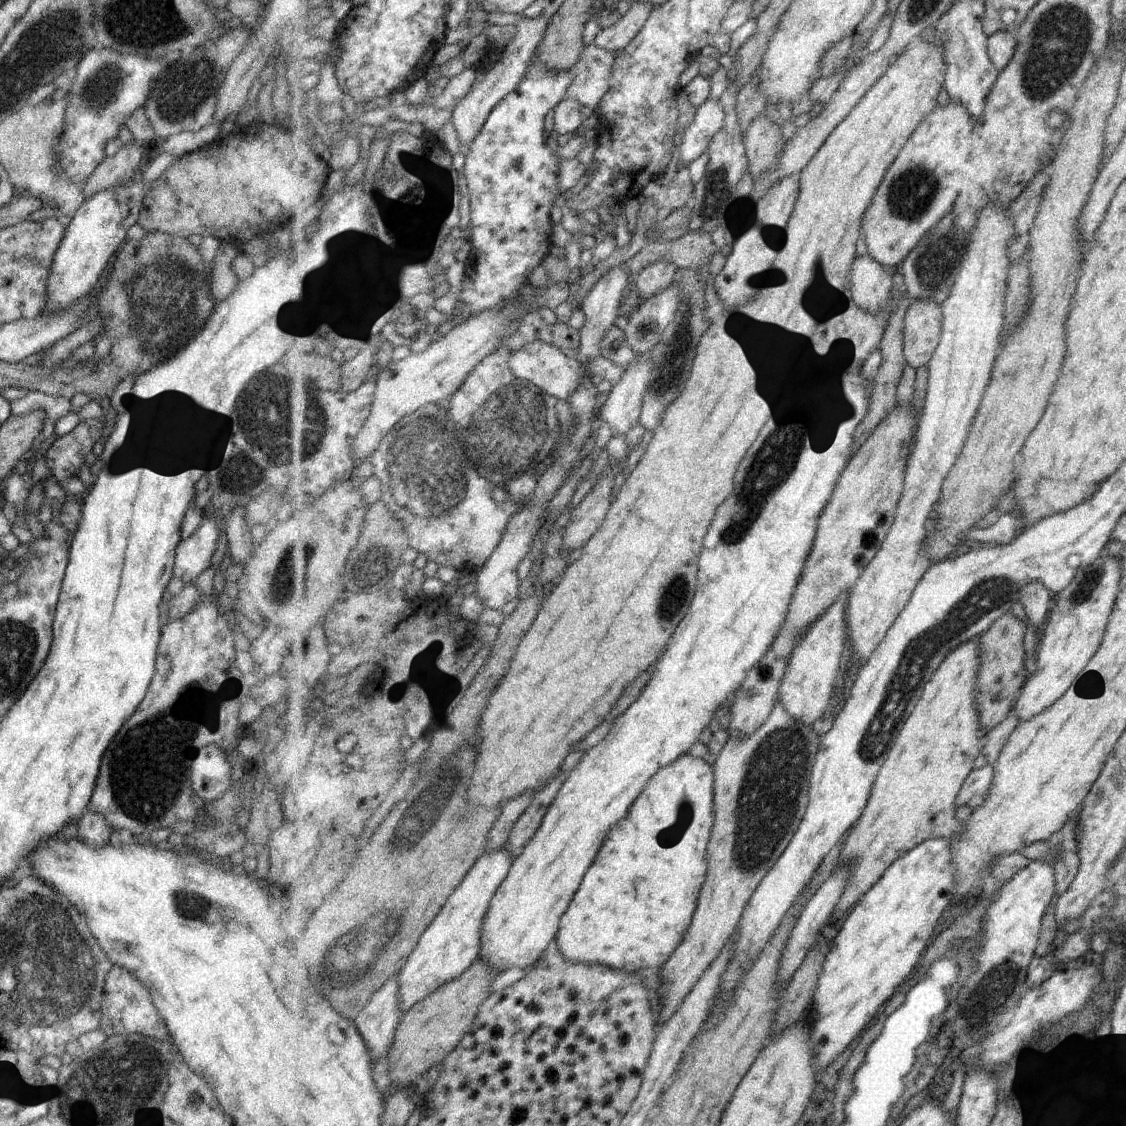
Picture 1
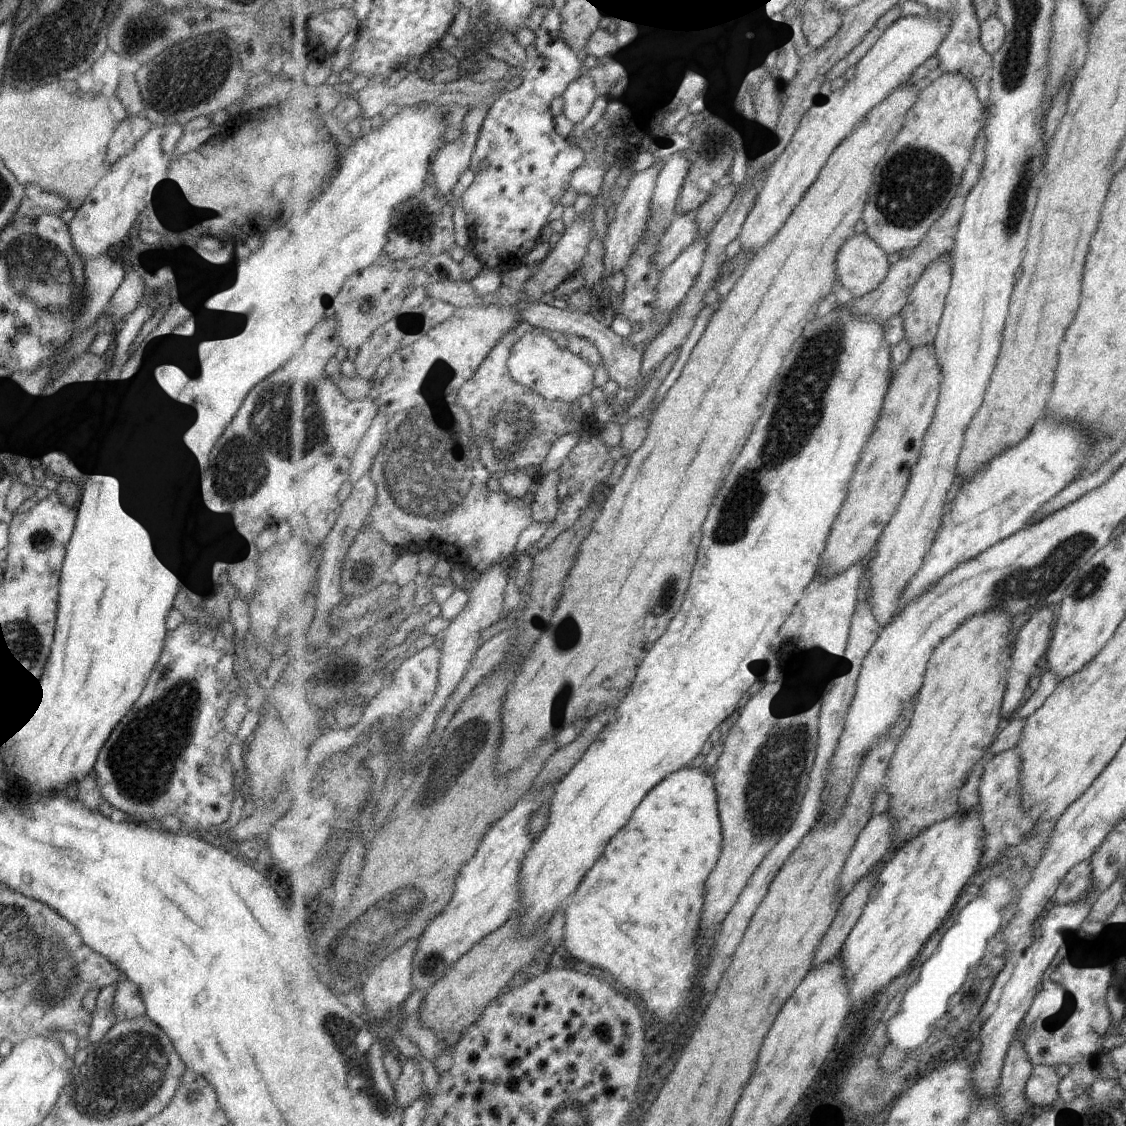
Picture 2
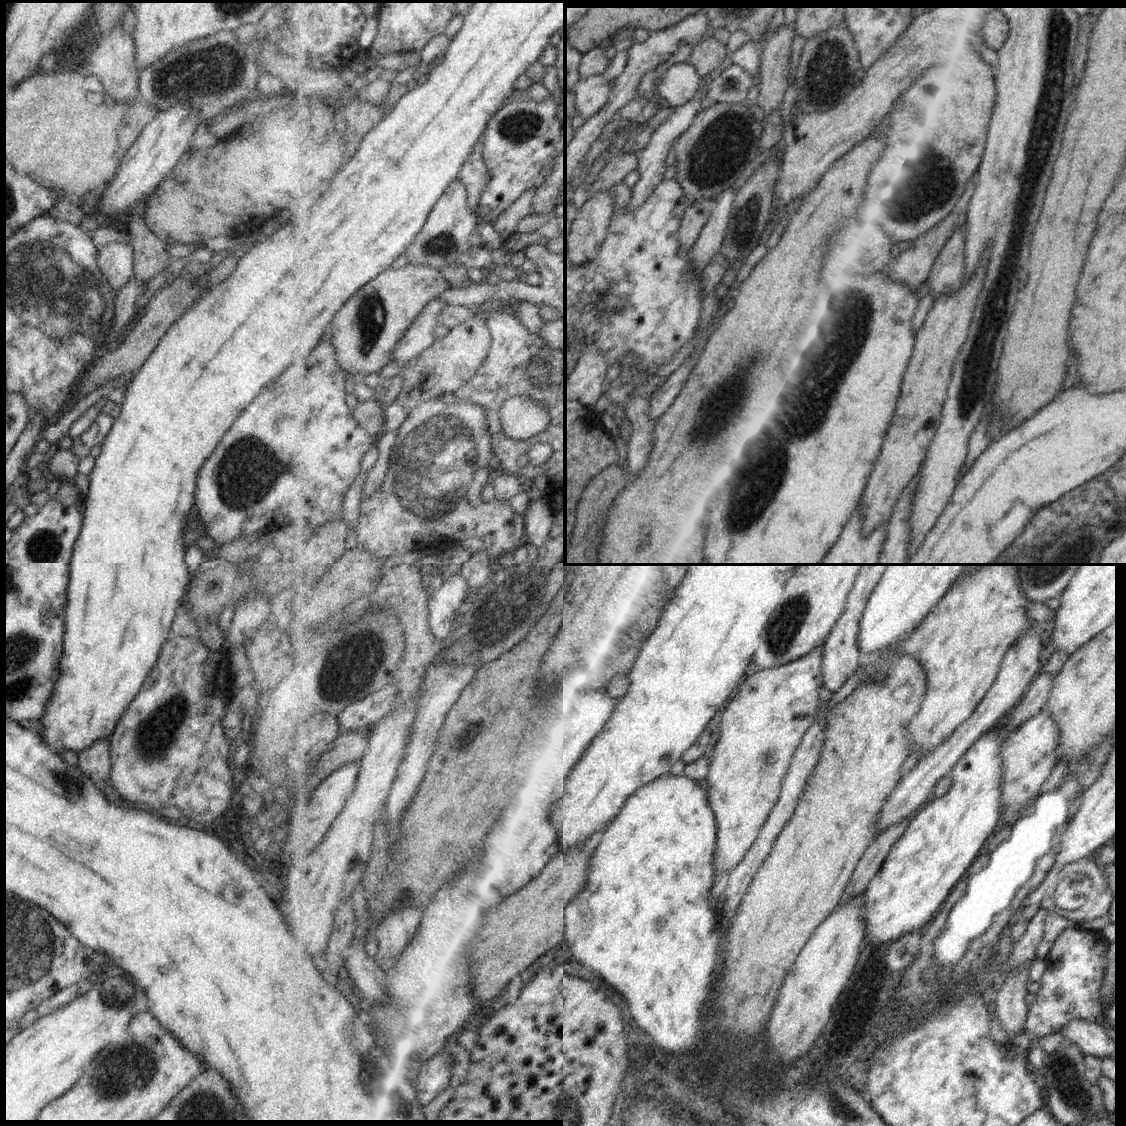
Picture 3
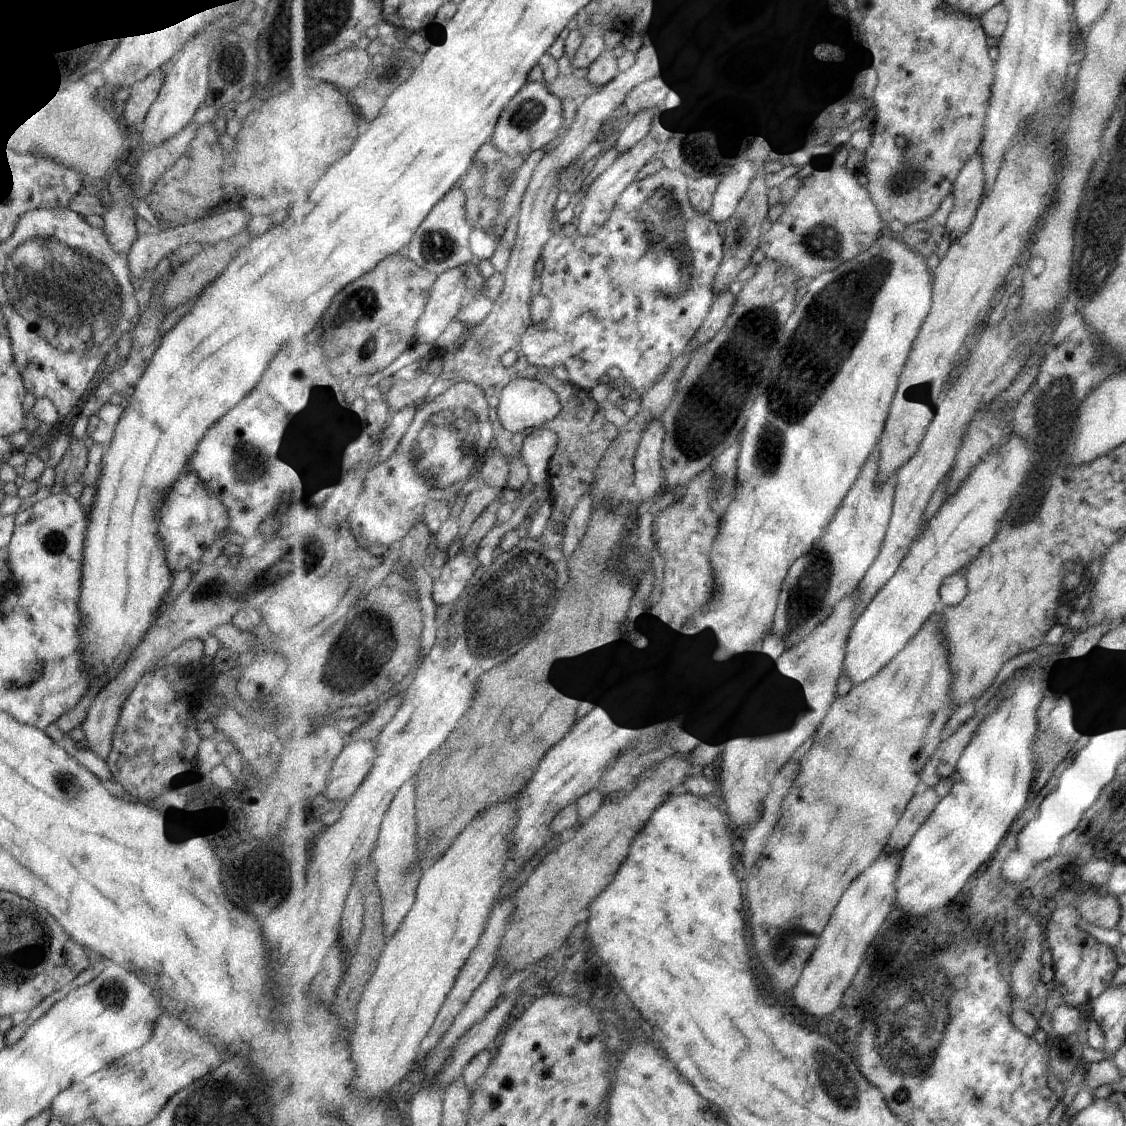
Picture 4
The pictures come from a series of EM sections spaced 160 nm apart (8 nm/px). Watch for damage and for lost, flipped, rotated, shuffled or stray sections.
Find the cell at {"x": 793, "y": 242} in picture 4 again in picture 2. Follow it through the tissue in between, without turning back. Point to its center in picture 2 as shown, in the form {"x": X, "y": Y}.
{"x": 863, "y": 264}

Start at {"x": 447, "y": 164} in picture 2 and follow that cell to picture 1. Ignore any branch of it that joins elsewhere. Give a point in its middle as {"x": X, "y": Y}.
{"x": 469, "y": 119}

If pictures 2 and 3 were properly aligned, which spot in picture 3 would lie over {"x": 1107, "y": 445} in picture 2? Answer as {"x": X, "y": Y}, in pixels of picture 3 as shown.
{"x": 1113, "y": 446}

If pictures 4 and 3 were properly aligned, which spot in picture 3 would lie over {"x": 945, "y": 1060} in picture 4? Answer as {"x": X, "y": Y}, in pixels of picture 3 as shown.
{"x": 937, "y": 1056}

